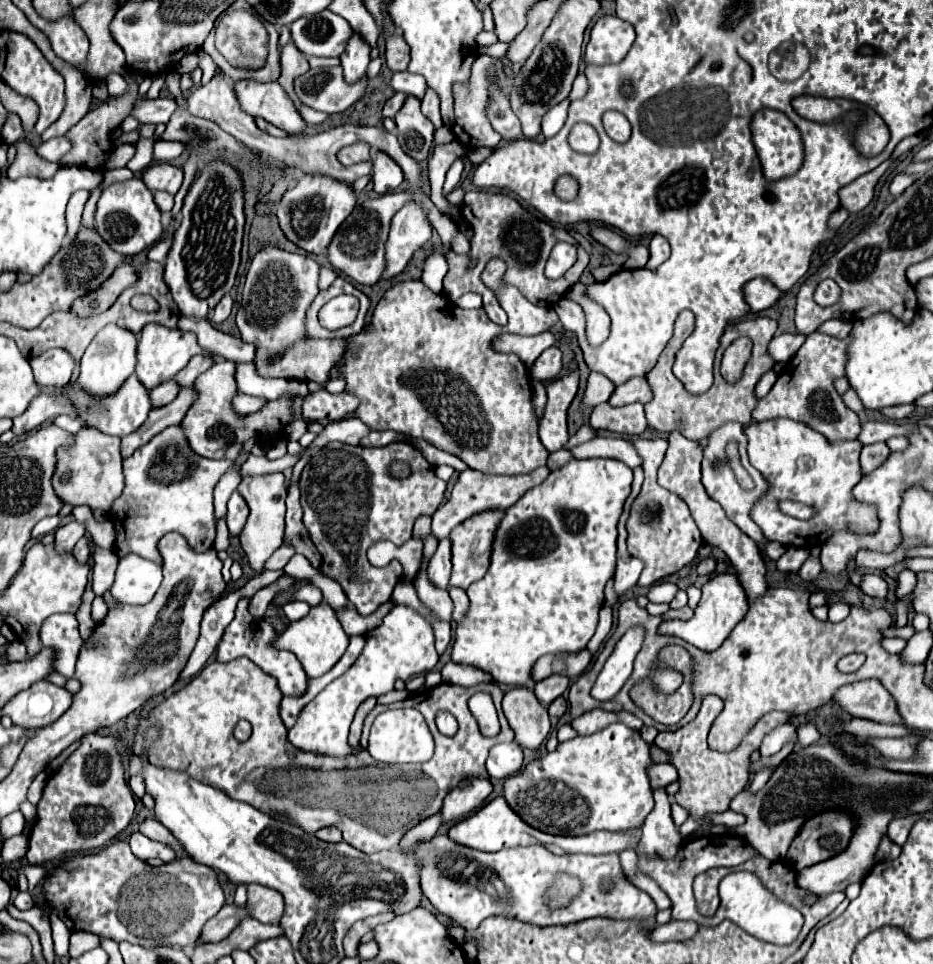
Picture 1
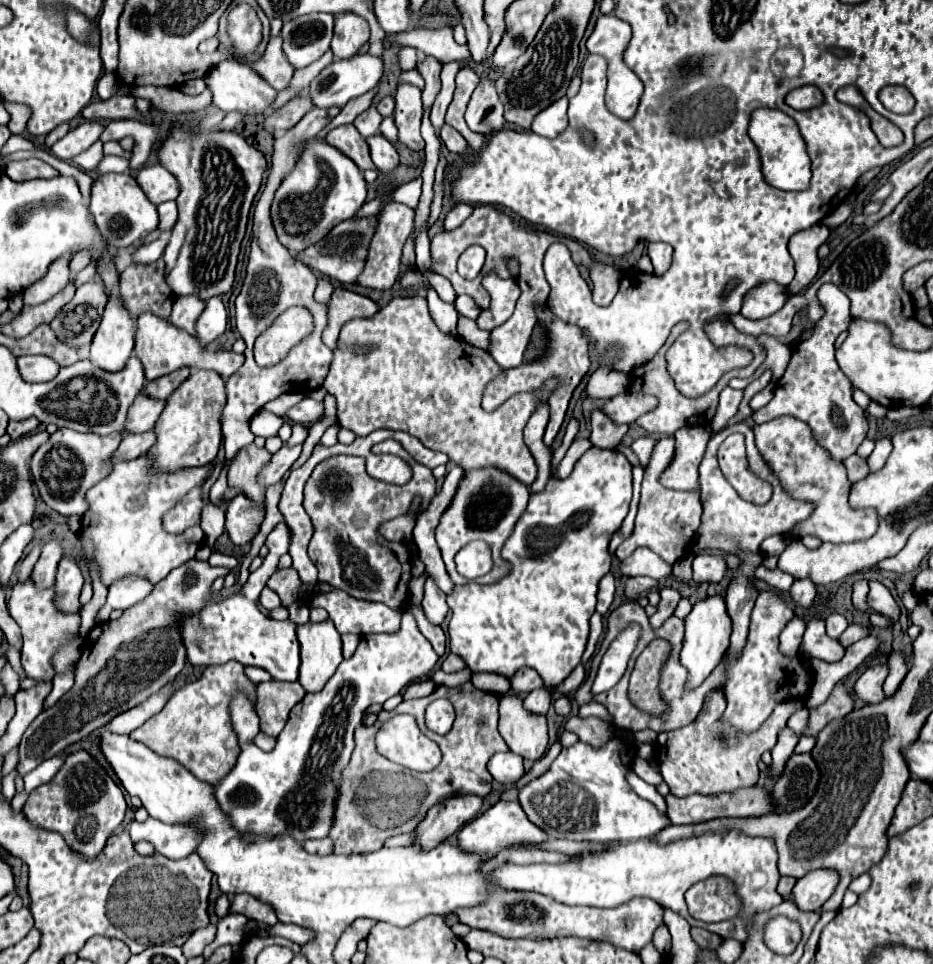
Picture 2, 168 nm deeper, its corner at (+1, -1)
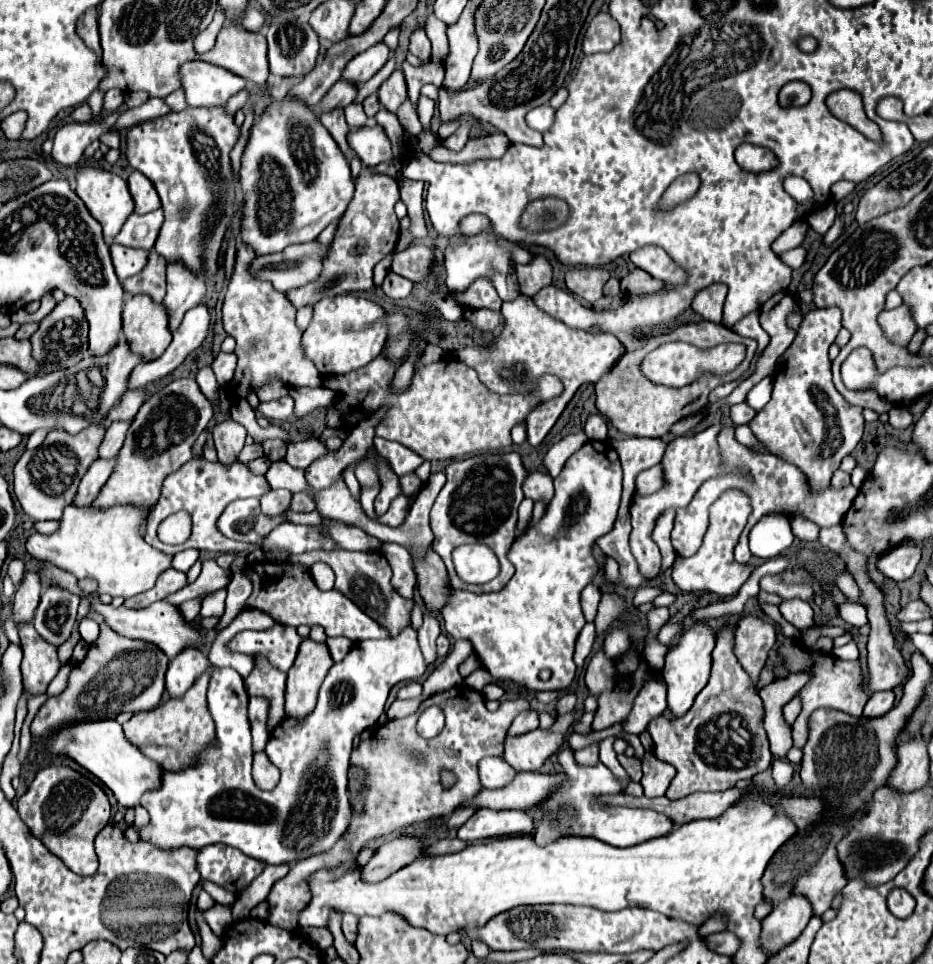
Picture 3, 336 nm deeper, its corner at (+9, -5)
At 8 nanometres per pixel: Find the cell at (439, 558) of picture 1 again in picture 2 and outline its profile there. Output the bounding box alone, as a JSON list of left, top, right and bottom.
[422,578,448,624]

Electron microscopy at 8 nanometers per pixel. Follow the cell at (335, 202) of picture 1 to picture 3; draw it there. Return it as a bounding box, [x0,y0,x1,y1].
[240,94,354,256]

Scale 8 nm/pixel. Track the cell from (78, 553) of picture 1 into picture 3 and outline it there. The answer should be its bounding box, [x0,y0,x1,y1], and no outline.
[34,586,80,646]

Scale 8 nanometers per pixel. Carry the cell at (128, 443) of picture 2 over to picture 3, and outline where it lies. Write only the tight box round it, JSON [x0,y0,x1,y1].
[72,458,114,506]

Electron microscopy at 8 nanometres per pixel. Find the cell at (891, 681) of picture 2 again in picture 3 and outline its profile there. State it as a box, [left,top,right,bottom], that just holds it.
[864,692,894,718]

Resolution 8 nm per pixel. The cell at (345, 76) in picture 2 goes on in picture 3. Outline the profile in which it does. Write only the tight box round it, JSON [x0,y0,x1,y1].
[342,42,390,84]

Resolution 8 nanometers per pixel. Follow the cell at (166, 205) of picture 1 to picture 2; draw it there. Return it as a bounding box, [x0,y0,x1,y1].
[158,200,176,230]

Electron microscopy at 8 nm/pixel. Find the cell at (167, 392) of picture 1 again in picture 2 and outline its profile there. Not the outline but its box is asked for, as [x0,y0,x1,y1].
[126,394,164,432]

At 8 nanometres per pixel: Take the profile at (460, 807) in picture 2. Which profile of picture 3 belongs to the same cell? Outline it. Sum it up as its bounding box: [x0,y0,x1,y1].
[360,838,424,882]

